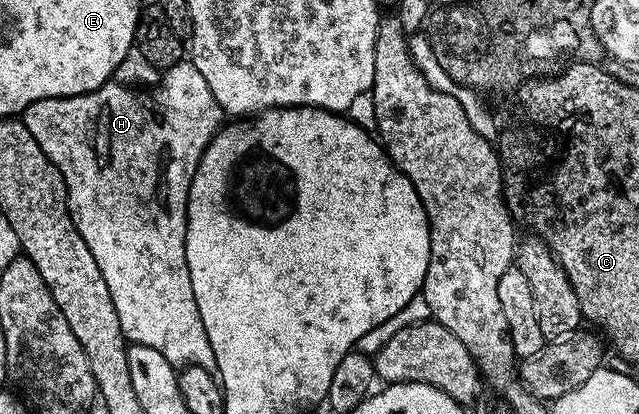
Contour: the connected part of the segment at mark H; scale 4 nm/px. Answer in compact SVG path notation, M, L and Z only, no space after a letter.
M192 60L178 62L170 70L165 71L165 73L161 75L157 86L147 89L145 92L139 92L137 89L129 86L107 84L87 94L77 94L76 96L68 96L67 98L45 98L44 100L36 100L32 104L28 104L28 108L22 111L20 120L26 125L28 132L32 132L36 144L40 144L44 156L48 156L48 160L52 164L56 164L56 168L64 176L66 201L70 204L70 215L74 221L74 226L80 232L80 236L84 236L84 244L88 244L88 252L92 252L92 257L96 259L96 264L100 268L100 276L104 276L104 284L108 284L108 292L112 292L112 304L116 304L116 312L120 316L120 328L122 329L122 335L126 337L127 343L156 348L156 352L160 352L160 356L164 356L164 360L168 360L175 368L195 366L196 368L204 368L211 372L217 371L216 356L212 352L212 344L208 344L208 332L204 332L204 320L200 320L198 290L194 290L194 270L190 270L190 194L194 194L194 181L198 179L198 164L204 156L204 152L208 148L210 141L212 141L215 134L222 129L224 125L224 115L220 104L216 100L216 96L212 96L212 88L208 88L208 80L204 80L204 76L200 76L200 68L196 68L196 64Z

